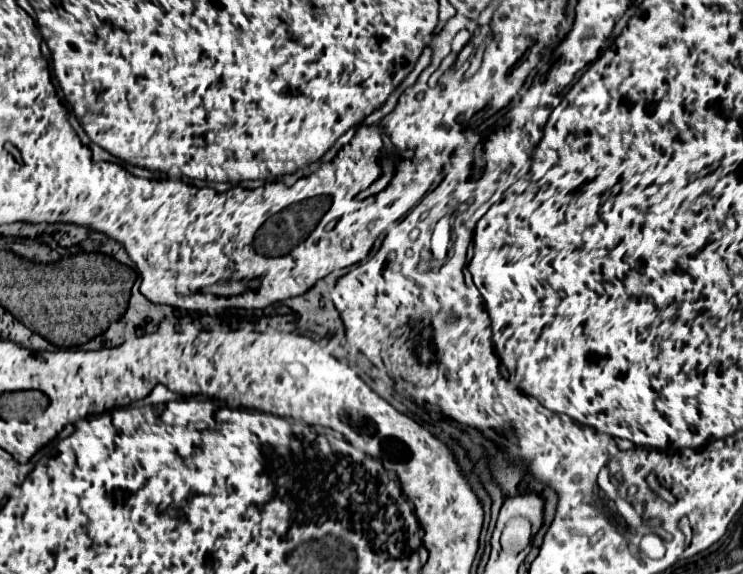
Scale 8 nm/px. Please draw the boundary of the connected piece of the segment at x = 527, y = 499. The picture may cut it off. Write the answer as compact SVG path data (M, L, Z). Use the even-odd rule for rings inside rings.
M536 493L506 497L496 525L504 525L510 517L516 517L516 515L522 515L522 517L528 517L530 521L536 521L536 533L538 533L538 529L544 523L544 499Z

